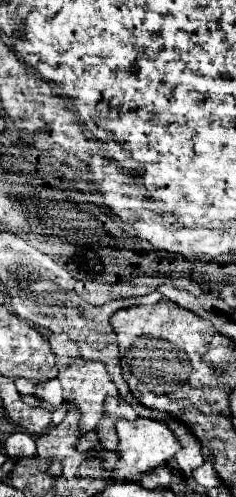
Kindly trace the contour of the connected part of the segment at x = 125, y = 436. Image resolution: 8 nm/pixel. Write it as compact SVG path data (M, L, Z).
M137 418L133 422L127 420L117 420L115 422L115 430L119 436L119 446L115 450L117 454L117 464L113 470L113 478L115 480L137 480L137 476L159 468L161 464L165 464L169 458L175 456L175 452L179 450L179 442L173 436L173 432L155 420L147 420L147 418Z

